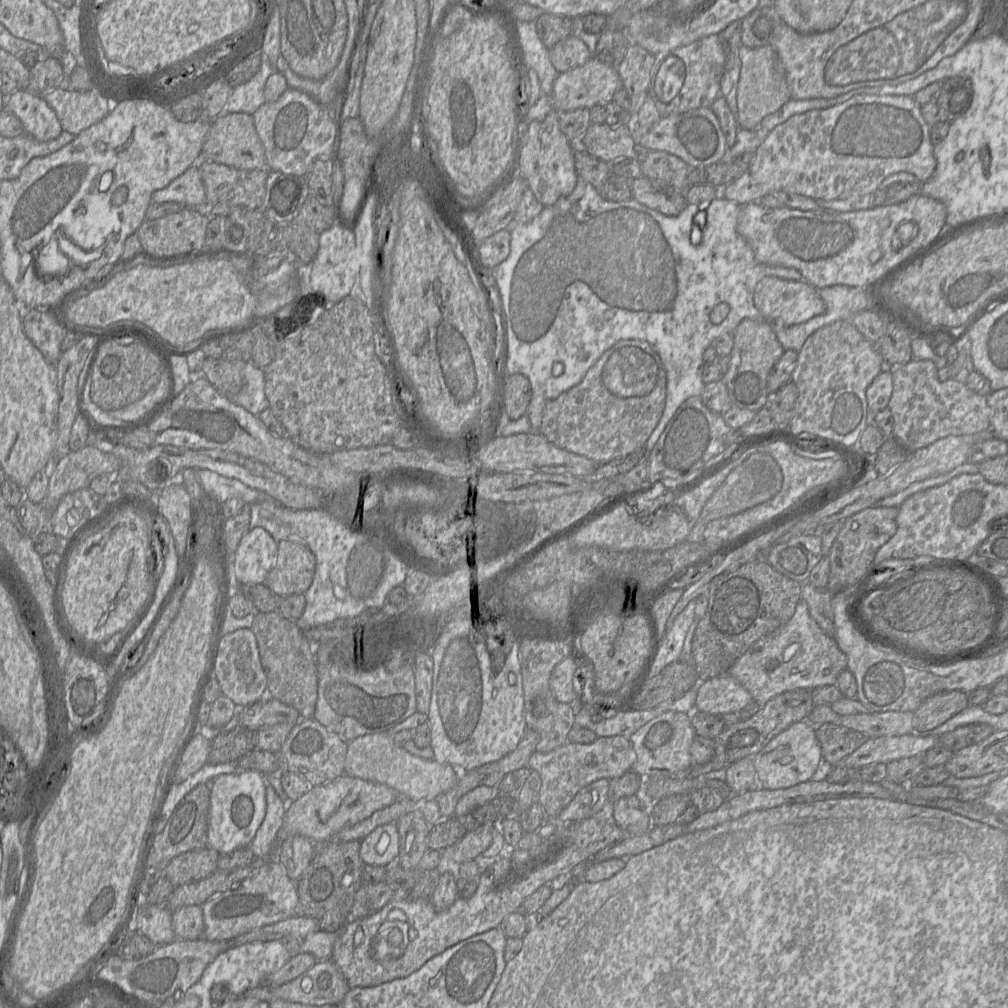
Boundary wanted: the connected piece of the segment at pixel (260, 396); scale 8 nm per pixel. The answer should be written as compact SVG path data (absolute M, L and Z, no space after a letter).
M246 361L242 368L242 376L244 385L234 398L234 403L258 416L263 410L269 408L265 395L264 371L251 361Z

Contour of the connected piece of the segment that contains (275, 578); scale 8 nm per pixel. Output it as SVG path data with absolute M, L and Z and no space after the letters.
M299 540L278 542L277 560L265 585L277 597L304 594L311 586L316 569L312 551Z

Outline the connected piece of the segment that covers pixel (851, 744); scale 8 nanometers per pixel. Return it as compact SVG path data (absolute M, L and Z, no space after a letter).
M832 723L815 726L815 733L823 760L831 766L838 764L868 739L860 732Z

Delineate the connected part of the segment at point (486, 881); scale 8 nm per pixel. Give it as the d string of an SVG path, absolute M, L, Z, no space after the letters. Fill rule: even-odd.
M590 817L587 819L584 819L579 822L575 823L569 823L569 824L563 824L562 827L556 827L556 831L547 837L546 839L542 839L541 843L531 849L528 850L521 850L521 849L506 849L506 851L501 854L492 864L490 864L484 871L481 872L479 880L478 880L478 886L475 891L475 893L470 898L462 898L459 897L455 900L455 902L448 907L447 909L443 911L436 911L431 903L430 900L420 900L420 901L410 901L407 899L404 899L403 897L396 897L396 893L392 900L388 902L383 908L381 908L376 913L367 916L362 919L357 920L350 920L339 932L337 935L337 939L335 941L334 947L333 947L333 954L332 954L332 961L335 963L335 965L338 967L338 969L341 971L343 976L345 977L347 983L349 984L350 988L356 988L356 987L371 987L376 986L397 978L404 978L409 976L411 973L415 972L419 968L421 968L428 960L433 958L434 956L444 952L447 948L464 941L466 939L469 939L472 936L484 933L486 931L489 931L494 928L498 928L500 923L504 920L505 917L507 917L509 914L519 911L523 902L531 895L533 894L539 887L545 884L549 884L554 878L571 872L577 865L579 865L582 862L588 862L596 853L598 853L600 850L604 849L606 846L610 845L611 843L617 842L621 839L623 839L626 836L626 833L614 822L606 822L606 820L597 819L595 817ZM414 928L417 932L417 935L414 939L409 938L409 929Z

